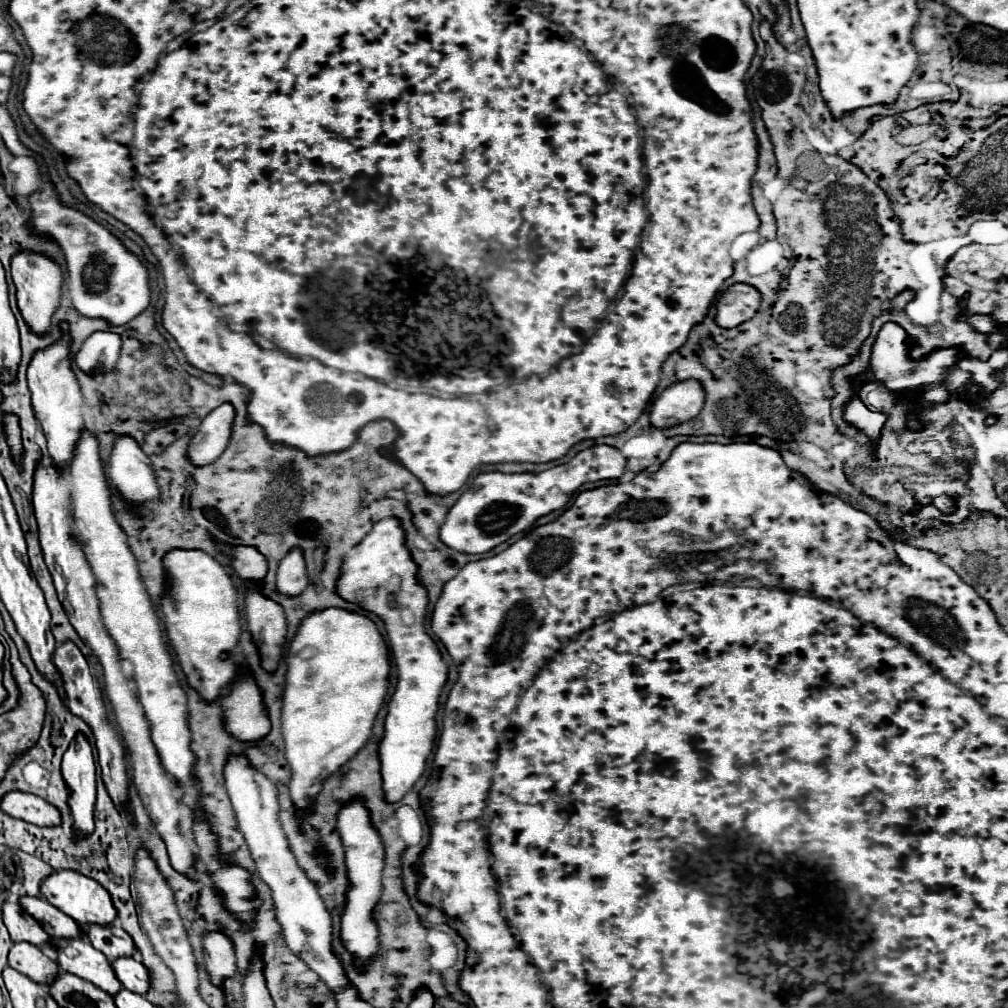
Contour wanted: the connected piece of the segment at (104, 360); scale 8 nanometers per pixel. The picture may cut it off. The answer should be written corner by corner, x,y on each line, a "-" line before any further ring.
95,332
91,334
81,350
75,354
75,364
87,372
109,372
115,368
121,354
121,336
115,332

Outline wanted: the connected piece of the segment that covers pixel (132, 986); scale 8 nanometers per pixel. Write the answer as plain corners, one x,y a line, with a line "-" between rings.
117,958
111,964
113,964
113,970
115,970
119,982
127,990
131,990
135,994
147,994
151,990
151,976
143,962
135,960
135,958

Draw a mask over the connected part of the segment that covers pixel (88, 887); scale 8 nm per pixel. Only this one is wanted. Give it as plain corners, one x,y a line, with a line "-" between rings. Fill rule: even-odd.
59,870
53,872
49,878
45,878
45,882
41,884
41,894
47,902
51,902
55,908
59,908
61,912
65,912
67,916
71,916
79,926
91,926
91,924
99,924
99,926
109,926
113,924
113,920
117,918
117,910
115,904
111,900
111,894
93,878
87,878
79,872
73,870

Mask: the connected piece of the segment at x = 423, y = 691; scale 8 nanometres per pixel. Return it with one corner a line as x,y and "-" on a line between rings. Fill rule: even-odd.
397,516
379,520
373,530
363,538
363,542
345,554
337,592
343,598
361,604
365,610
375,612
385,622
389,634
399,682
389,702
385,736
379,744
379,756
385,798
389,798
389,802
397,802
413,788
413,784
425,770
437,730
435,714
439,706
439,694
443,684
447,682
449,672
437,644
425,632
423,622
429,602
427,588
419,582
419,566
413,560
411,550
407,548
405,530
-
405,614
411,614
413,620
407,622

